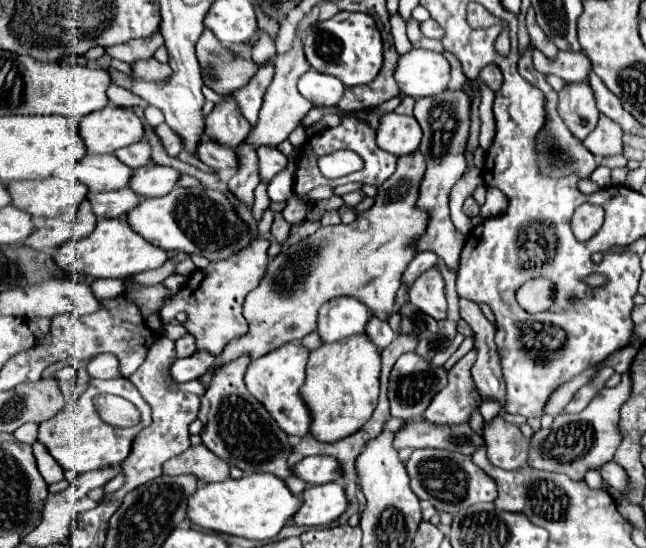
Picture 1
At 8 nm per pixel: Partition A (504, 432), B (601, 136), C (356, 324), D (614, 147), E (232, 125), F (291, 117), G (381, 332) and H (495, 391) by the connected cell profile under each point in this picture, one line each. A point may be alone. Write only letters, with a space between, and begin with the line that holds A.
A
B D
C
E
F
G
H

